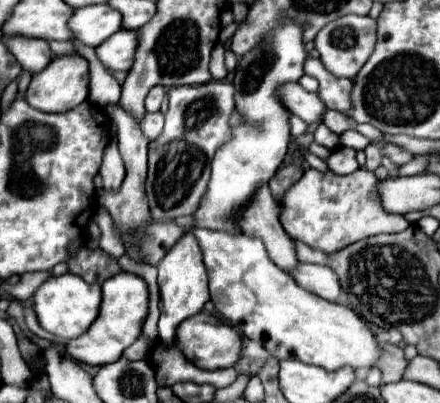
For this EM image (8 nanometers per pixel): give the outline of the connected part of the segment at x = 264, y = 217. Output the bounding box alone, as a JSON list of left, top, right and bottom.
[240,186,298,270]

